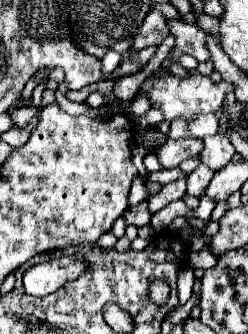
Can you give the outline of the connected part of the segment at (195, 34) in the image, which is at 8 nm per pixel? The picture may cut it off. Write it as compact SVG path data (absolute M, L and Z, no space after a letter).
M181 18L167 20L167 26L169 32L175 36L173 58L181 54L189 54L199 62L209 60L209 52L205 52L205 30L201 30L197 24L187 24Z

